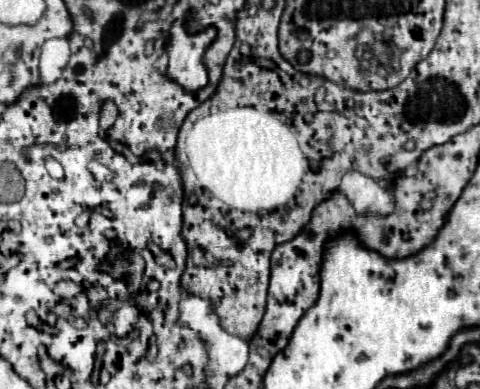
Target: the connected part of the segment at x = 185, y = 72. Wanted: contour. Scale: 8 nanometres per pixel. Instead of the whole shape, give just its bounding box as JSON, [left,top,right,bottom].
[166,21,214,91]

